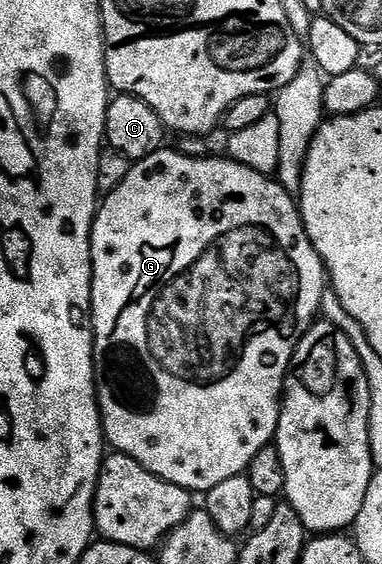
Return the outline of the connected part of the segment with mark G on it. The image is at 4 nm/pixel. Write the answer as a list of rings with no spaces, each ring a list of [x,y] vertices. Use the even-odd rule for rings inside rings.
[[[163,148],[148,156],[144,160],[131,165],[128,176],[124,176],[124,184],[116,188],[111,194],[101,199],[100,205],[94,216],[94,227],[90,233],[90,255],[92,256],[92,268],[94,279],[92,280],[92,304],[90,305],[90,321],[94,327],[94,385],[98,391],[98,408],[102,412],[102,429],[107,443],[110,442],[115,451],[126,454],[132,460],[136,460],[148,472],[176,484],[180,488],[191,492],[205,492],[216,488],[216,484],[224,484],[224,480],[232,480],[245,475],[248,464],[252,464],[252,456],[260,452],[260,448],[271,445],[275,441],[278,432],[278,421],[282,411],[282,396],[286,384],[286,376],[290,373],[290,361],[294,358],[294,350],[298,342],[306,334],[307,330],[314,325],[319,317],[321,297],[328,288],[328,275],[326,267],[322,264],[322,258],[316,252],[312,240],[302,223],[302,214],[298,211],[295,195],[285,190],[271,175],[261,174],[242,163],[238,163],[229,156],[222,158],[206,158],[207,156],[195,156],[183,154],[177,149]]]

